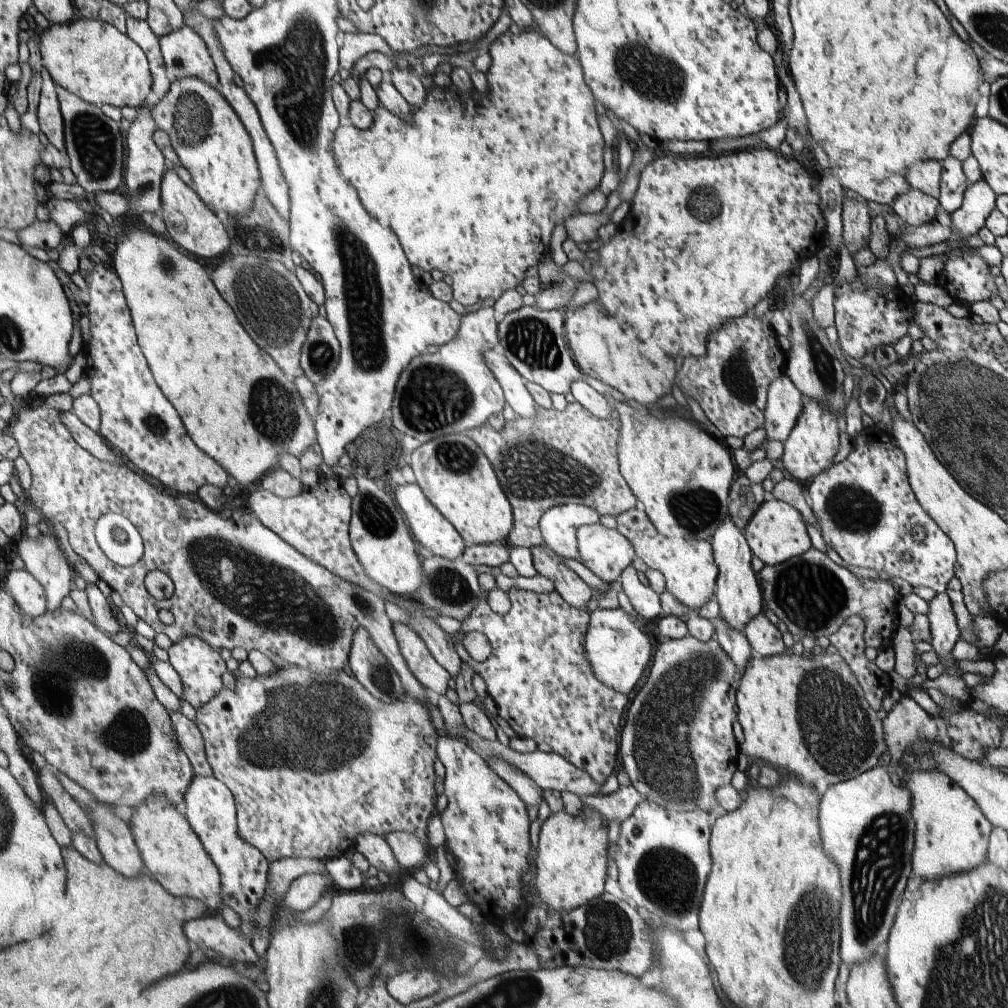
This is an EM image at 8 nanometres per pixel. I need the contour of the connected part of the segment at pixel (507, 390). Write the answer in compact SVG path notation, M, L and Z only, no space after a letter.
M499 350L484 352L484 360L503 386L503 396L517 417L532 419L538 404L525 386L526 380L510 365L504 353Z

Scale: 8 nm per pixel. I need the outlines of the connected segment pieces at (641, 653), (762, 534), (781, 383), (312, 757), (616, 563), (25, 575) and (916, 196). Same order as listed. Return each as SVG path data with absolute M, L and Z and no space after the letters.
M620 607L615 610L597 609L590 614L591 624L587 636L584 636L584 654L592 665L596 678L616 689L624 696L634 695L632 690L646 672L646 666L652 660L652 642L650 638L634 624L634 620Z
M772 496L758 508L746 526L746 537L752 554L757 556L764 565L775 566L796 556L801 556L811 547L811 540L807 532L806 523L800 512Z
M785 374L785 376L780 376L777 380L774 380L768 392L767 423L764 424L767 438L764 442L775 440L784 443L794 429L804 406L803 395L796 389L788 375Z
M284 665L283 667L279 667L274 674L264 674L264 676L256 676L256 678L247 678L246 676L235 673L235 679L235 688L233 690L223 686L215 698L212 698L207 704L204 704L202 708L196 709L195 724L200 728L200 733L203 736L207 760L211 764L211 769L214 770L215 778L218 778L230 792L232 792L237 813L238 836L246 840L251 846L254 846L259 852L262 852L262 855L269 864L280 860L280 858L310 858L323 861L340 858L340 856L344 856L348 850L355 851L357 835L368 832L379 835L380 837L384 837L384 834L388 834L388 832L408 832L408 834L414 834L416 838L420 838L422 842L427 842L428 820L430 820L430 816L434 814L434 798L436 798L436 794L434 794L434 760L436 760L437 750L434 750L434 746L428 742L428 740L434 742L436 726L432 724L432 716L428 714L428 708L426 708L422 702L414 700L412 696L408 696L408 694L405 693L400 700L386 704L386 702L382 702L382 700L377 700L367 689L363 689L360 682L356 680L354 676L350 676L346 673L345 670L338 670L338 672L334 672L334 674L324 676L324 674L312 673L310 669L304 669L300 666Z
M601 523L581 527L576 542L582 564L605 583L618 581L637 556L626 536Z
M13 569L8 574L5 588L15 598L16 604L26 616L37 618L46 612L48 604L46 592L28 570Z
M910 188L905 194L898 196L891 207L906 225L918 227L934 220L938 204L937 198Z

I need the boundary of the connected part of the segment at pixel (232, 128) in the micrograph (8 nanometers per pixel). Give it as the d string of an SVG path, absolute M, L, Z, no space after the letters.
M200 78L176 80L166 96L153 104L152 117L158 129L170 136L181 166L188 169L196 193L212 212L248 214L252 210L261 178L252 138L222 93Z

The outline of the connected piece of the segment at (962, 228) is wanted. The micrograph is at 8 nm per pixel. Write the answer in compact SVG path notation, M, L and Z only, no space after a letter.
M984 180L970 185L964 192L962 206L952 214L951 233L958 235L958 239L962 238L972 244L975 243L977 233L985 226L988 216L996 209L996 199L997 195Z

